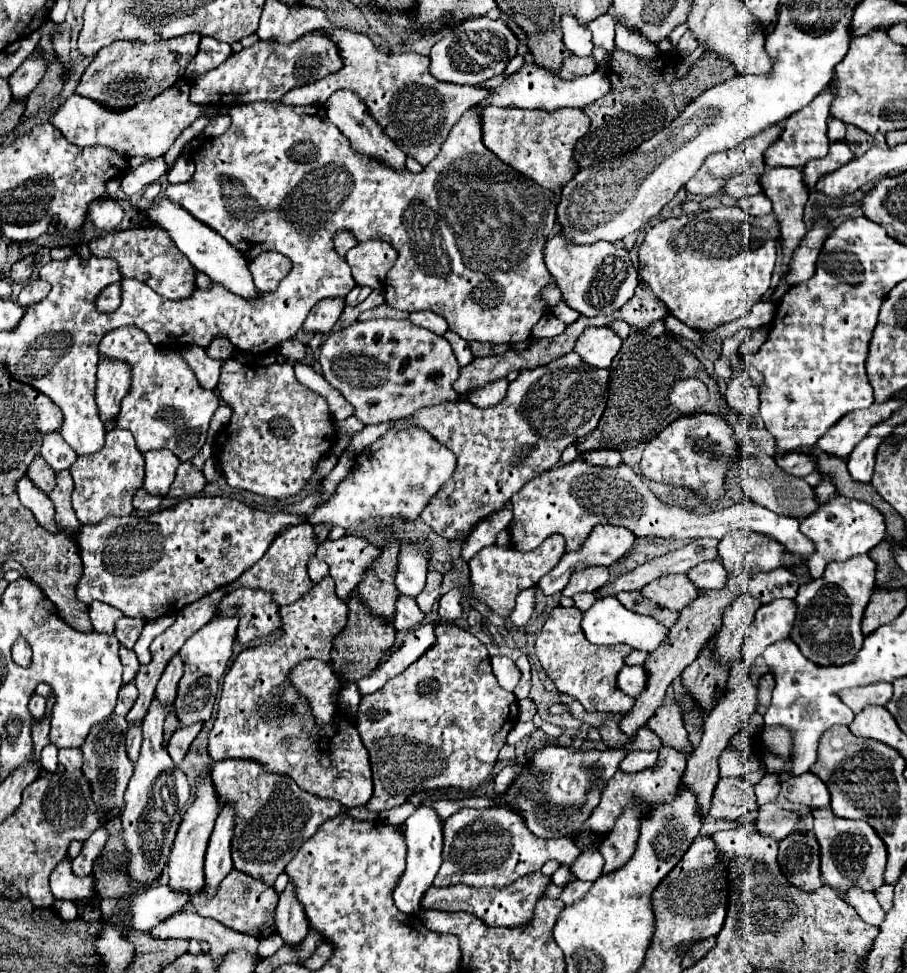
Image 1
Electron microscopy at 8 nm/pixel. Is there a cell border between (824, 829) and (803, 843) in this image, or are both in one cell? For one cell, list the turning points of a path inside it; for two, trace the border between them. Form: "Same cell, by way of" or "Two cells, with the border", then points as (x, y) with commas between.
Two cells, with the border (812, 833), (815, 837), (817, 837), (818, 842), (820, 843), (820, 872), (821, 879), (823, 879), (824, 882)

